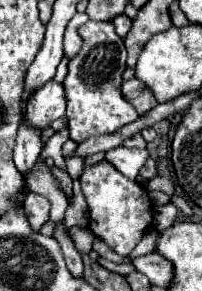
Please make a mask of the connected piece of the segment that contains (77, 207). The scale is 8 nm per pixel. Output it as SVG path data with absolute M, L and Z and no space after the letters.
M79 179L73 181L73 196L70 200L64 218L65 226L70 229L74 226L87 227L89 221L86 216L87 203L81 190Z

